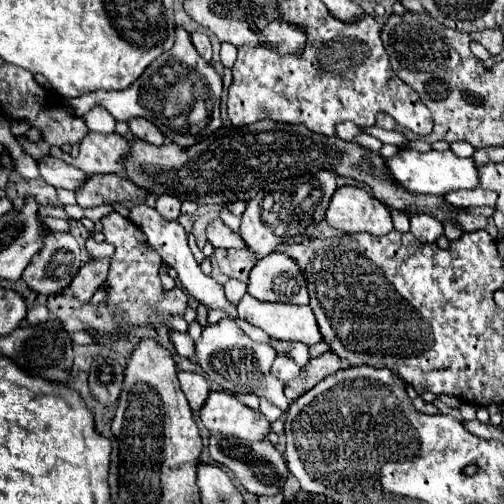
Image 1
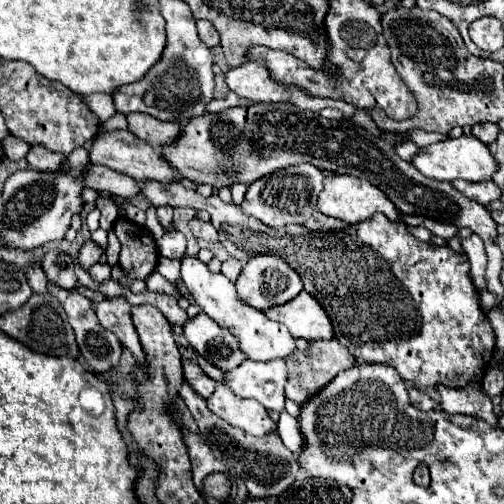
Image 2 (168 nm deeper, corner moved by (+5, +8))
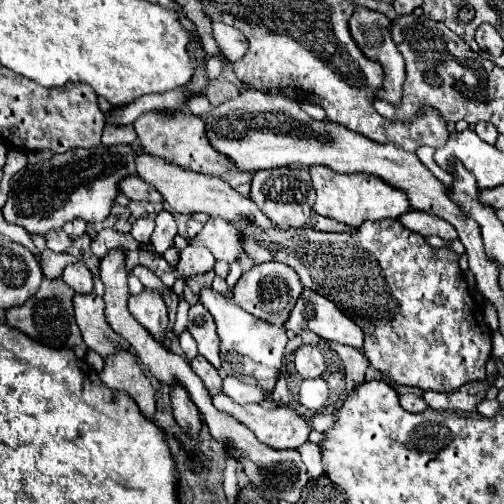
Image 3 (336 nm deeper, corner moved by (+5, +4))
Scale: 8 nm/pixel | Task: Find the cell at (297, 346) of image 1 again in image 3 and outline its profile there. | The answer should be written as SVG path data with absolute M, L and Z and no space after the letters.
M202 288L198 298L200 298L200 304L206 306L206 310L212 314L218 326L218 336L222 344L220 348L222 370L220 372L224 376L236 376L248 384L260 384L266 392L272 392L280 374L284 354L286 354L286 342L288 342L286 330L250 316L248 312L238 308L234 300L226 298L224 294L212 288Z

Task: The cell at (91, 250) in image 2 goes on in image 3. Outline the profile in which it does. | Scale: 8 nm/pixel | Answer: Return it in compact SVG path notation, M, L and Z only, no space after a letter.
M104 228L102 232L98 232L98 236L92 240L92 252L94 256L106 256L106 252L114 250L114 248L126 248L126 250L138 249L138 242L134 240L130 233L123 234L112 230L112 228Z

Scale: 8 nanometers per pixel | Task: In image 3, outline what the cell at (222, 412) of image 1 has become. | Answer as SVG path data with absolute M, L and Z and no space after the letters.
M218 394L212 398L214 406L230 416L234 416L238 422L248 426L258 440L262 440L270 448L286 450L286 448L298 448L308 440L308 424L300 420L294 412L286 408L274 408L266 410L260 404L234 404L226 394Z

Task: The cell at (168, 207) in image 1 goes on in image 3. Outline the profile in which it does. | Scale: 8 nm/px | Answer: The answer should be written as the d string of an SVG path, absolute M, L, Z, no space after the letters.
M166 210L158 212L156 230L154 230L152 240L150 240L152 246L156 248L156 252L162 254L164 250L168 250L172 246L174 236L176 236L176 220L174 220L174 216L170 212L166 212Z

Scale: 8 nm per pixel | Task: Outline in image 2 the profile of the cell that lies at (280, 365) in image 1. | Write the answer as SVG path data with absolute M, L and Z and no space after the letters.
M244 360L238 368L224 374L222 384L226 384L240 398L256 398L268 410L282 412L286 394L286 364L284 360L252 362Z

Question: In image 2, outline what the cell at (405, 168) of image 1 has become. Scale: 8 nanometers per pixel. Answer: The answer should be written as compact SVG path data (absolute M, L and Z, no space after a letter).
M462 134L460 138L448 138L444 142L424 146L414 156L412 164L424 176L430 176L434 180L448 180L448 182L452 182L456 178L462 178L468 182L486 182L486 180L492 180L492 174L498 170L498 162L492 156L492 152L488 150L488 146L472 134Z

